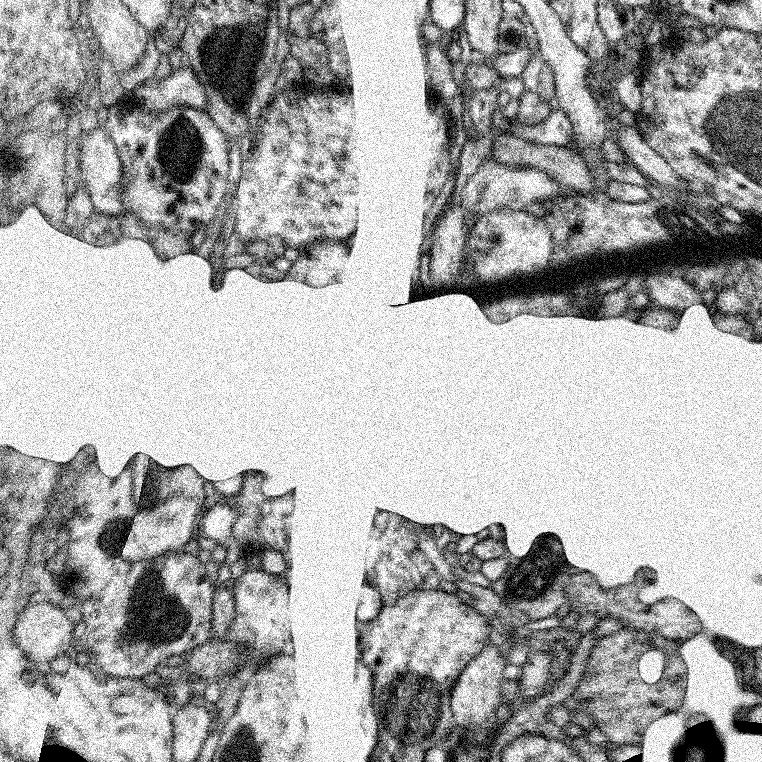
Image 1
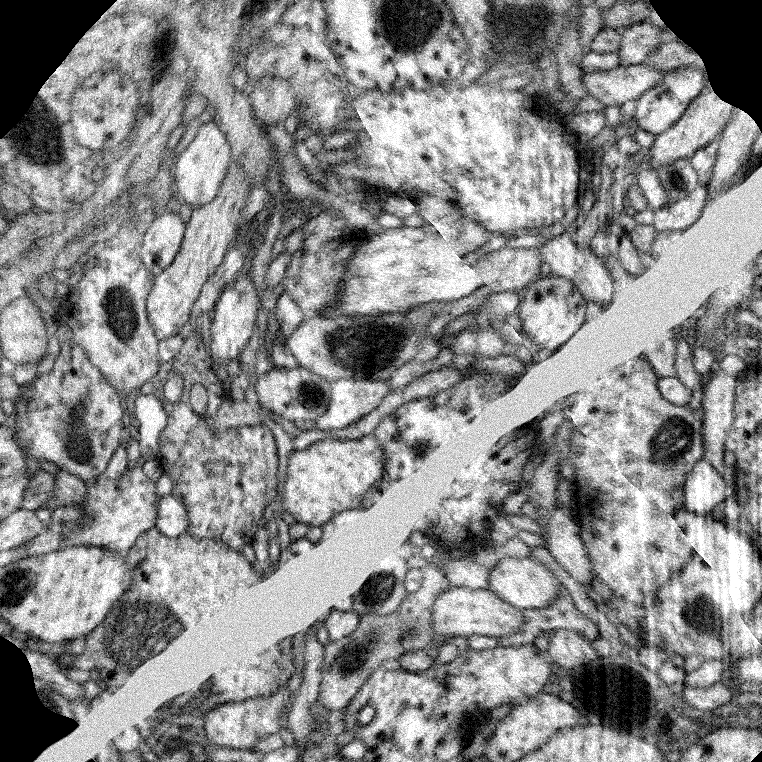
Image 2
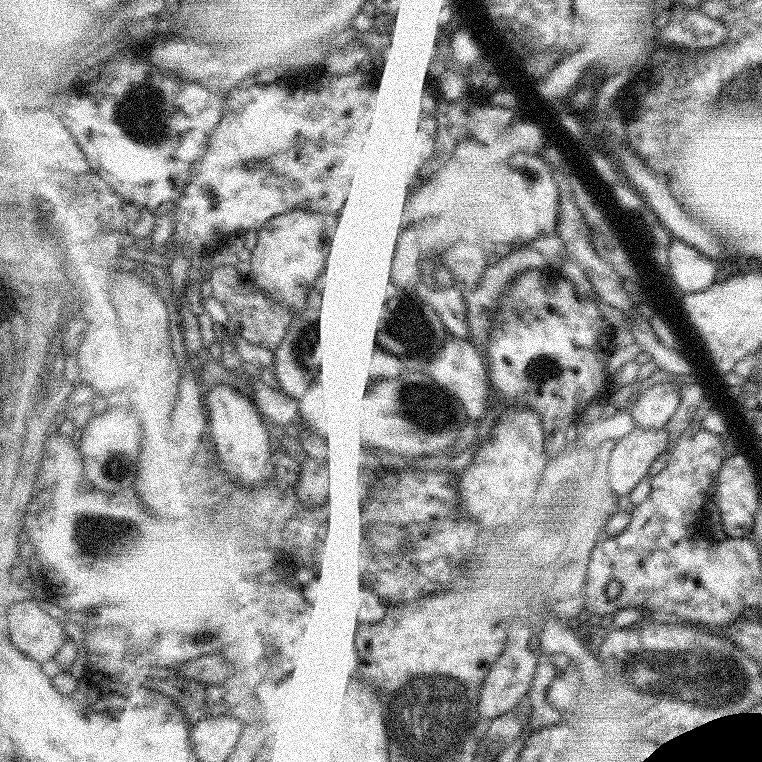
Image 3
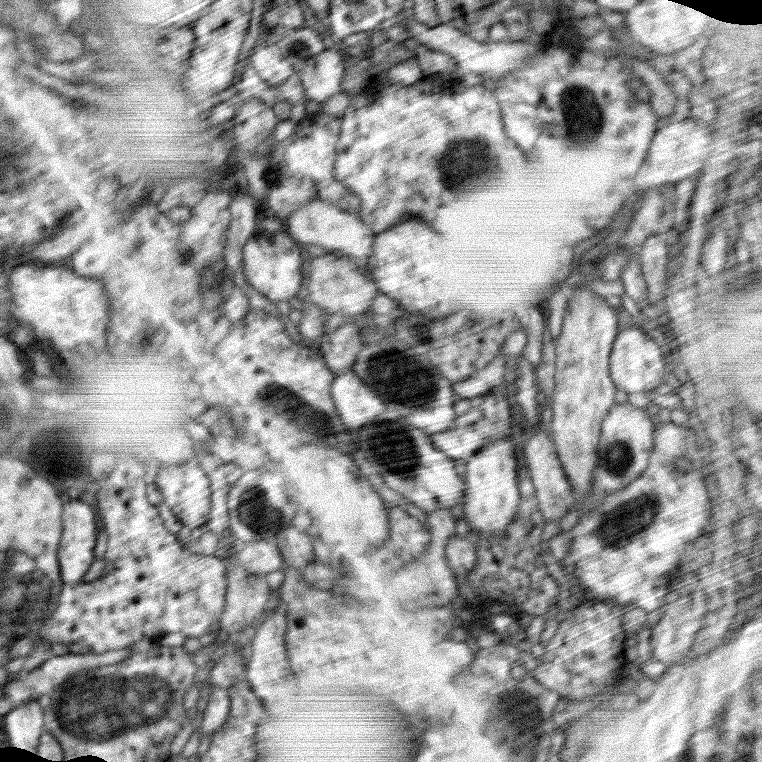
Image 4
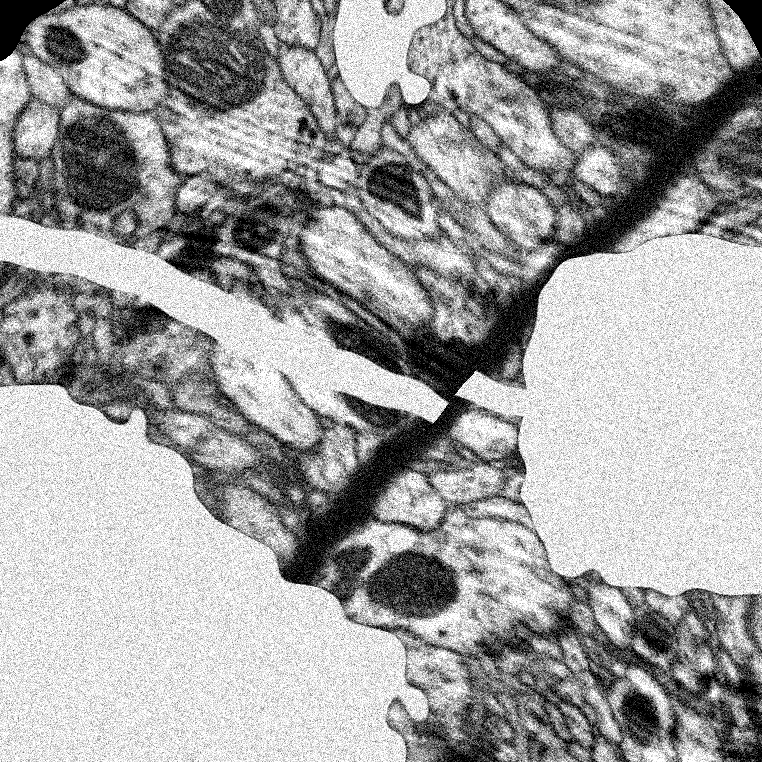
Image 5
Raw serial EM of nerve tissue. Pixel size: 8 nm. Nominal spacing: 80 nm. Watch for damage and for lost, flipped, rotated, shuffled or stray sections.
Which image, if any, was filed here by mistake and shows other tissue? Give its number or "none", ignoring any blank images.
none

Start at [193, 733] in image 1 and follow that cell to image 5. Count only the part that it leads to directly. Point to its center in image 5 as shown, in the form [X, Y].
[38, 128]

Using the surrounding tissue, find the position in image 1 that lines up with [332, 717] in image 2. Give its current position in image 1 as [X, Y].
[548, 625]

